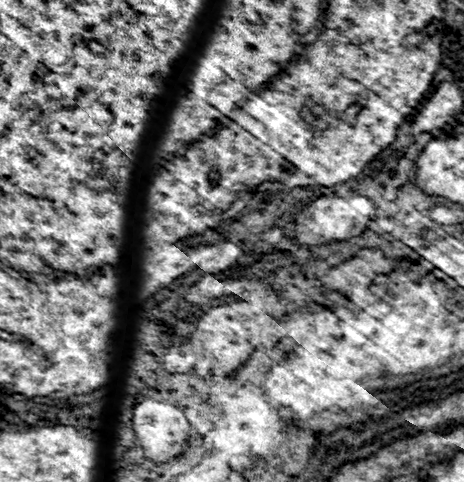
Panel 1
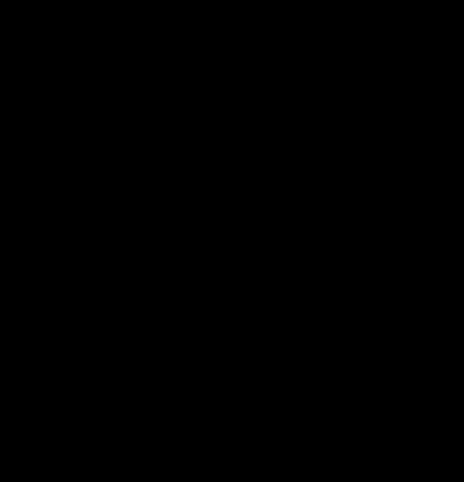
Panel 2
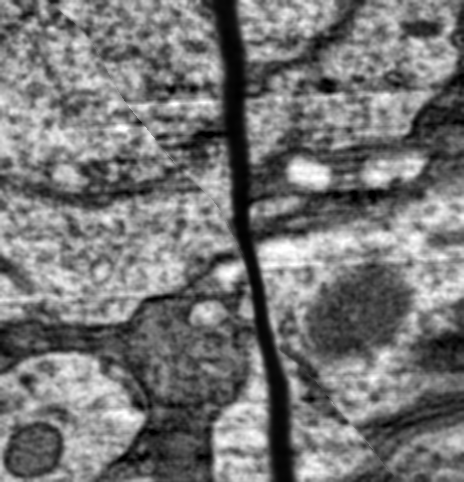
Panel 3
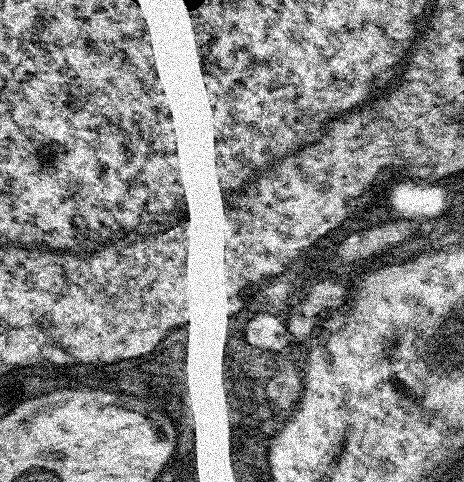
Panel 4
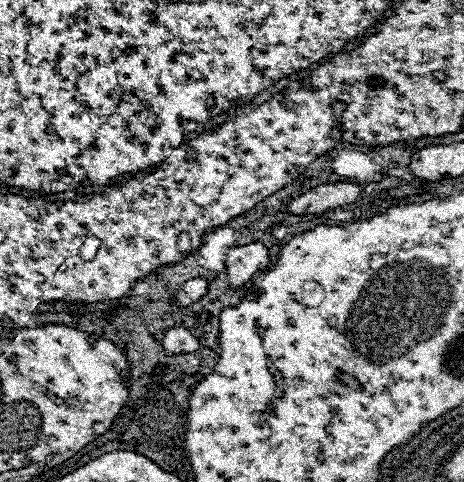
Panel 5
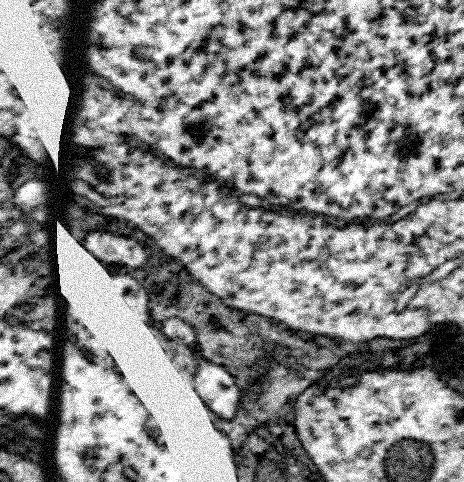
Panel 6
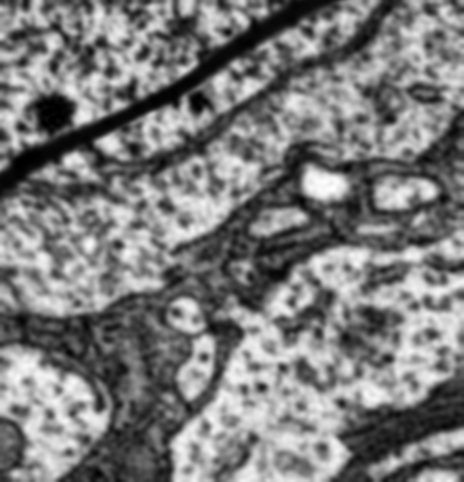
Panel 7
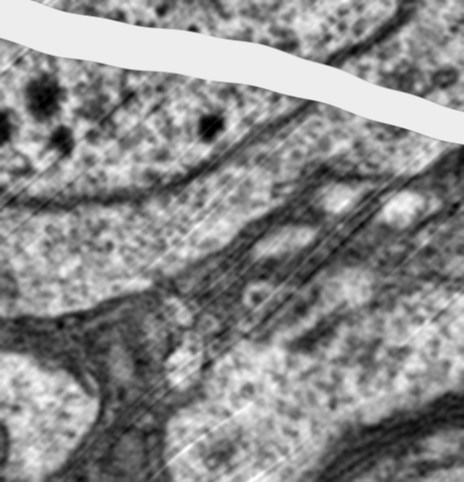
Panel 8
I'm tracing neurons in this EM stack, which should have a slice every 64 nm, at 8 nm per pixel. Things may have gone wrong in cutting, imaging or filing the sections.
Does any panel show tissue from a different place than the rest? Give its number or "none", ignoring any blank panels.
none

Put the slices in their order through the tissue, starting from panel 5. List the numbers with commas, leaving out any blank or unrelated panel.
5, 3, 4, 7, 8, 6, 1

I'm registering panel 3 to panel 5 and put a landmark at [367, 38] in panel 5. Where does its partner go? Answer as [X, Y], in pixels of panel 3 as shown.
[322, 42]

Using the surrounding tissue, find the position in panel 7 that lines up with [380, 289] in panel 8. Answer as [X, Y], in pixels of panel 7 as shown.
[374, 274]

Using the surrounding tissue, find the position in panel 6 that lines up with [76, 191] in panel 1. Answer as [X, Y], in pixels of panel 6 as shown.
[334, 142]

